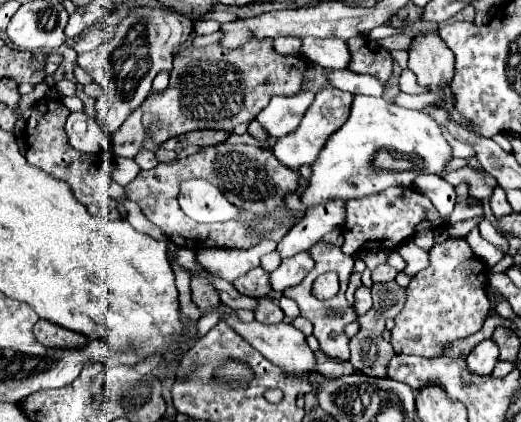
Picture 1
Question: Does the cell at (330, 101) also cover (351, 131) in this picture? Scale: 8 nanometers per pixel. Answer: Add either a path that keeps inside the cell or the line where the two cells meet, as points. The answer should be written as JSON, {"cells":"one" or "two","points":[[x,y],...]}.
{"cells":"two","points":[[312,166],[317,161],[319,153],[323,150],[324,144],[327,144],[328,138],[347,122],[351,114],[352,98],[354,96]]}

